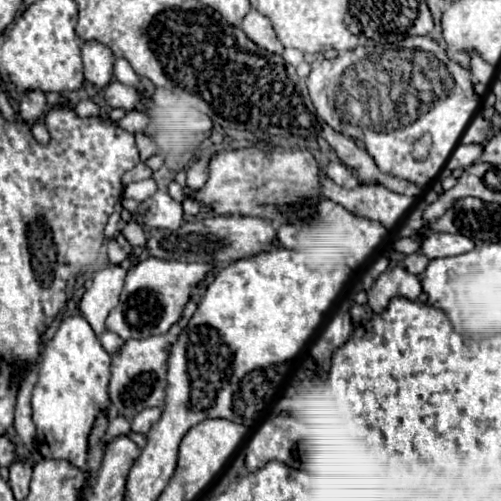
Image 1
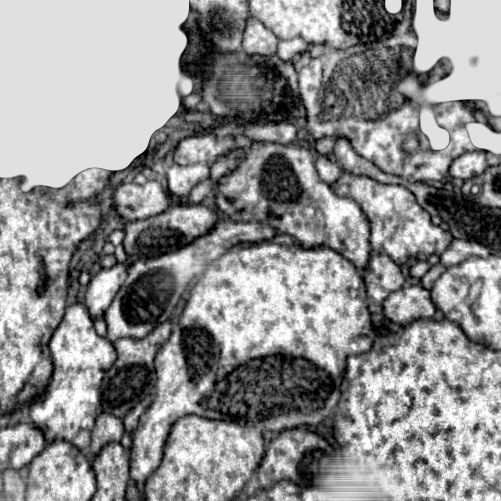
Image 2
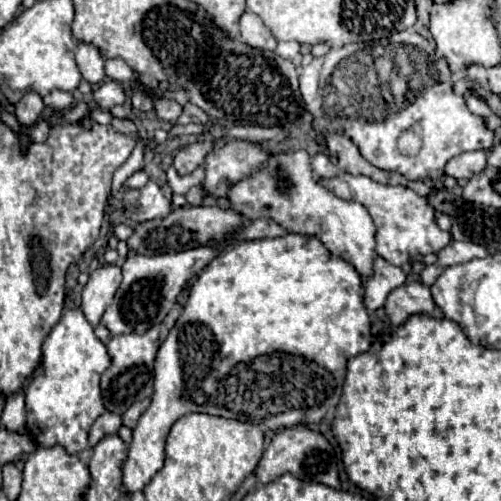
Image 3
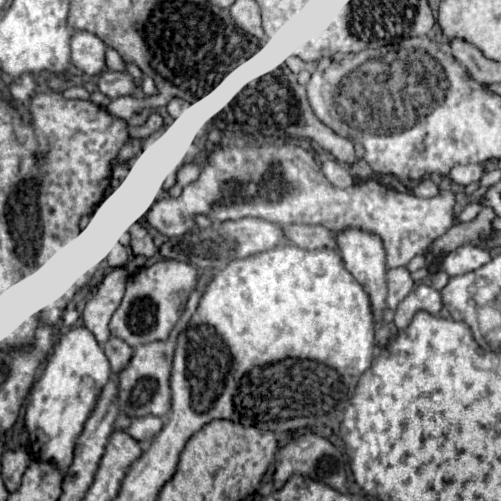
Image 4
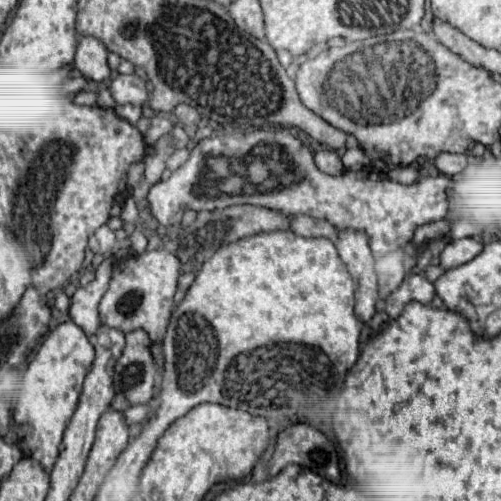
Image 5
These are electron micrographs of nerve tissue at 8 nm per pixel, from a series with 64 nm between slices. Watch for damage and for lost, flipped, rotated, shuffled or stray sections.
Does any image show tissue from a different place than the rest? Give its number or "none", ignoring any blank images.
none

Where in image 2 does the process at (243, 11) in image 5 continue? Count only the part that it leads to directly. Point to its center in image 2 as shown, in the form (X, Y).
(259, 41)

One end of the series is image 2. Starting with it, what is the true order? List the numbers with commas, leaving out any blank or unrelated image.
2, 3, 1, 4, 5

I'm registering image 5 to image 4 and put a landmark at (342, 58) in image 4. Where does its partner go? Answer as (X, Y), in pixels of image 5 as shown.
(332, 47)

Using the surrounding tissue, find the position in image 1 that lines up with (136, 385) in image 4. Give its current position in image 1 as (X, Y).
(134, 379)

